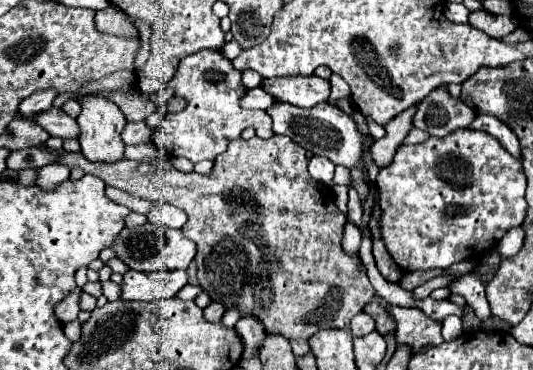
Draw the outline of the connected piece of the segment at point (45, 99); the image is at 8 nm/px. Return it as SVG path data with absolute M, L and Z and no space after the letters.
M39 90L37 94L31 94L29 98L25 98L25 102L21 102L19 112L23 118L31 118L39 112L47 112L51 110L51 104L55 100L57 94L53 94L53 90Z

